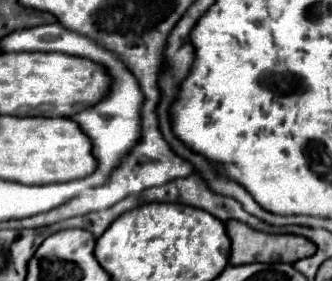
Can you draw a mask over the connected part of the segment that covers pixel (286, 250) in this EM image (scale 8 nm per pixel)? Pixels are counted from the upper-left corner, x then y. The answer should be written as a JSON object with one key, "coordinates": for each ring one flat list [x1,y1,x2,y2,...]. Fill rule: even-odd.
{"coordinates":[[228,220,226,222,226,232,228,238,232,240,230,246,230,264,248,264,248,262,290,262,294,264,300,258,312,256,316,252,314,242,310,242,304,236,296,236,296,234,266,234,260,230,250,228,244,222,238,220]]}

